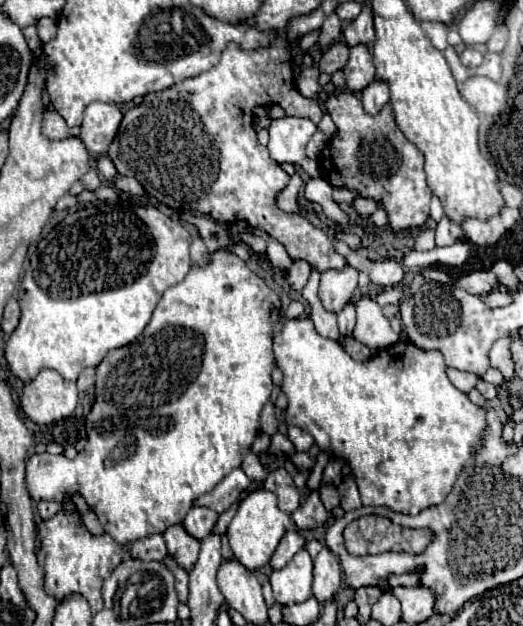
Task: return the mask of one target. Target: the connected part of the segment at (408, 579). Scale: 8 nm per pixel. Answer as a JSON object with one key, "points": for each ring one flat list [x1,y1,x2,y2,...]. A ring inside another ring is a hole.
{"points":[[415,568,403,576,389,576,391,586,417,586,421,582,421,568]]}

